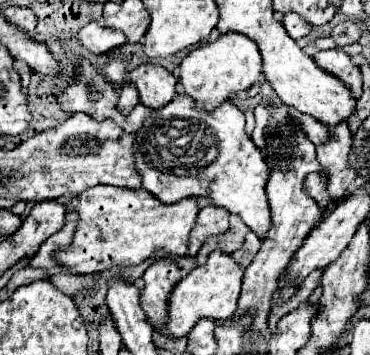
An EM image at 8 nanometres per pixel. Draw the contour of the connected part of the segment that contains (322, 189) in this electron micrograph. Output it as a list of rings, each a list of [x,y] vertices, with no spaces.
[[[313,172],[313,174],[309,174],[307,178],[305,178],[305,190],[307,190],[307,194],[313,198],[313,200],[317,200],[317,204],[321,206],[321,210],[323,210],[323,214],[329,210],[329,206],[331,204],[337,204],[337,202],[343,202],[347,196],[343,196],[341,200],[333,200],[329,194],[327,194],[327,184],[325,184],[325,174],[323,172]]]

